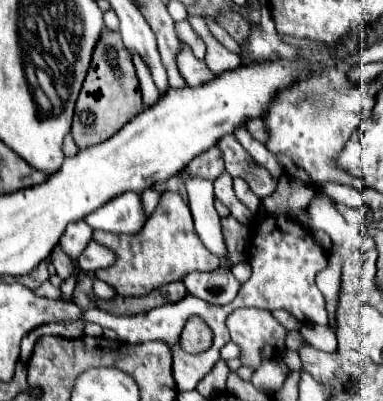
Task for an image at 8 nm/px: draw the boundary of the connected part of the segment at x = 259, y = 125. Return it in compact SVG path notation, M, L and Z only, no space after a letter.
M261 117L249 119L245 127L247 127L247 131L249 131L257 141L261 141L261 143L267 143L267 141L269 141L269 129L267 129L267 125L265 125L265 121L263 121Z

